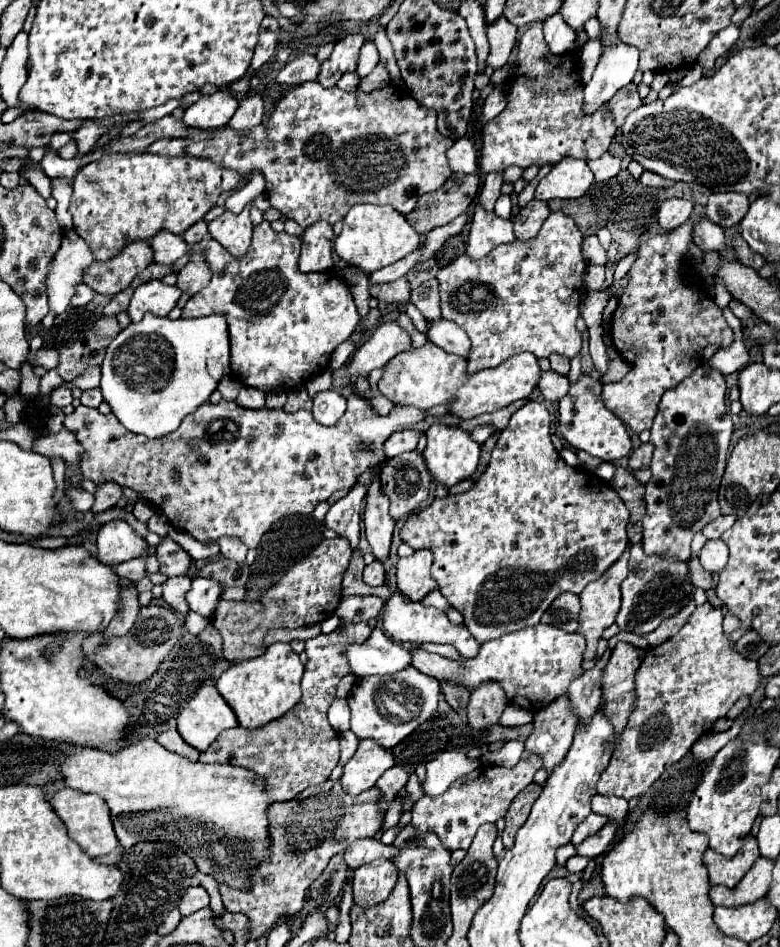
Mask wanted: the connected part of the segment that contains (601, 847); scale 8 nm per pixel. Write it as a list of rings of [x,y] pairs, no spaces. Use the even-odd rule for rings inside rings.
[[[605,824],[597,834],[593,834],[593,836],[589,836],[589,838],[585,838],[585,840],[581,842],[581,846],[577,846],[575,850],[577,850],[577,854],[579,854],[579,856],[597,858],[599,854],[607,852],[609,844],[613,842],[613,834],[615,834],[613,824]]]

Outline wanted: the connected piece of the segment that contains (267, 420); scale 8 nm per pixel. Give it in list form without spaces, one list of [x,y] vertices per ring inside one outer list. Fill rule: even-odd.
[[[353,393],[347,398],[347,412],[343,418],[333,426],[323,426],[307,410],[297,410],[295,414],[267,408],[247,410],[237,406],[237,402],[227,402],[221,398],[219,404],[201,404],[193,416],[187,416],[181,422],[181,428],[159,440],[125,432],[113,414],[105,416],[97,408],[87,406],[77,406],[73,414],[65,416],[63,426],[75,434],[83,448],[83,460],[79,466],[85,478],[93,480],[95,484],[117,482],[119,486],[135,490],[139,498],[161,510],[171,526],[189,532],[201,542],[217,540],[221,536],[237,536],[249,548],[257,548],[263,534],[279,518],[291,514],[311,514],[315,506],[325,502],[335,490],[353,488],[357,476],[385,458],[383,442],[389,434],[415,426],[427,416],[427,412],[421,408],[399,404],[395,404],[387,416],[377,416],[369,408],[371,406],[364,399]],[[363,442],[369,442],[373,450],[365,452],[361,448]]]

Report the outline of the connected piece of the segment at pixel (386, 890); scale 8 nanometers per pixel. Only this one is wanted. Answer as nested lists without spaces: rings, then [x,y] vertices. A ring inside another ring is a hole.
[[[373,860],[355,870],[353,898],[361,908],[373,908],[387,900],[397,882],[397,868],[391,860]]]

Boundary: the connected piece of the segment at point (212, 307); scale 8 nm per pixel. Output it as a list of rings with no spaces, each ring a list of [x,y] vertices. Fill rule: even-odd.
[[[263,220],[255,226],[249,252],[241,260],[233,258],[213,238],[193,246],[193,252],[203,252],[213,270],[213,280],[191,296],[183,316],[223,314],[231,334],[231,372],[241,384],[261,392],[291,390],[327,370],[333,350],[351,336],[361,320],[353,294],[339,274],[303,274],[297,268],[299,242],[287,232],[273,232]]]

